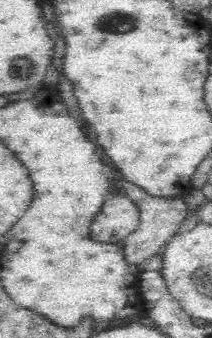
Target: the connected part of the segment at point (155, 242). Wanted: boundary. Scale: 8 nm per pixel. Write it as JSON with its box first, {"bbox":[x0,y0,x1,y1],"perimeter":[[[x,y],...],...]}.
{"bbox":[97,148,189,268],"perimeter":[[[100,148],[97,150],[97,155],[100,158],[104,157],[104,161],[107,162],[107,167],[113,169],[114,175],[112,177],[113,179],[117,177],[119,185],[125,189],[125,196],[129,196],[131,200],[135,202],[135,205],[138,205],[139,213],[141,214],[139,227],[137,227],[133,233],[127,235],[121,242],[127,262],[130,263],[131,267],[136,268],[140,263],[153,257],[155,253],[163,251],[165,244],[170,241],[175,233],[177,234],[177,230],[183,225],[183,221],[187,219],[189,206],[185,204],[185,199],[183,199],[183,195],[181,194],[170,196],[152,196],[151,194],[147,194],[143,188],[129,183],[127,179],[123,179],[123,174],[119,171],[115,171],[115,165],[111,163],[110,159],[107,160]]]}

